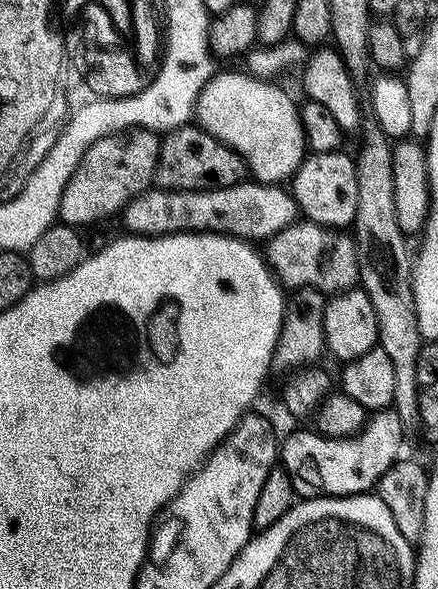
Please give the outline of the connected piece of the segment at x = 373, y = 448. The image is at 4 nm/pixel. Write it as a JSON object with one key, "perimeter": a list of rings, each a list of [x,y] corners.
{"perimeter":[[[389,407],[371,412],[365,427],[351,437],[325,437],[310,429],[298,429],[284,437],[280,445],[281,468],[287,469],[295,482],[302,484],[303,481],[308,488],[314,489],[310,491],[315,494],[352,497],[369,494],[384,471],[399,464],[408,425]]]}

